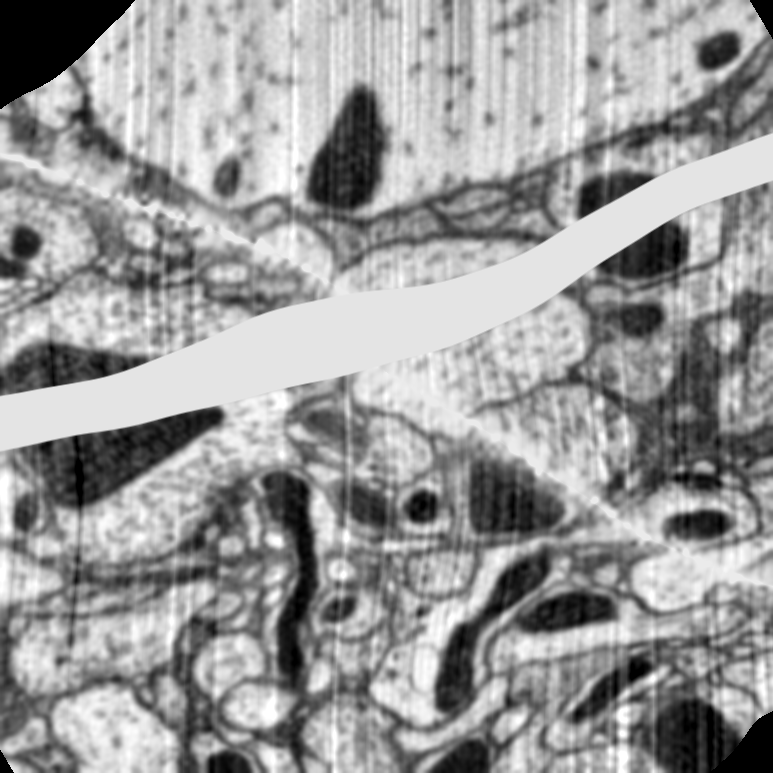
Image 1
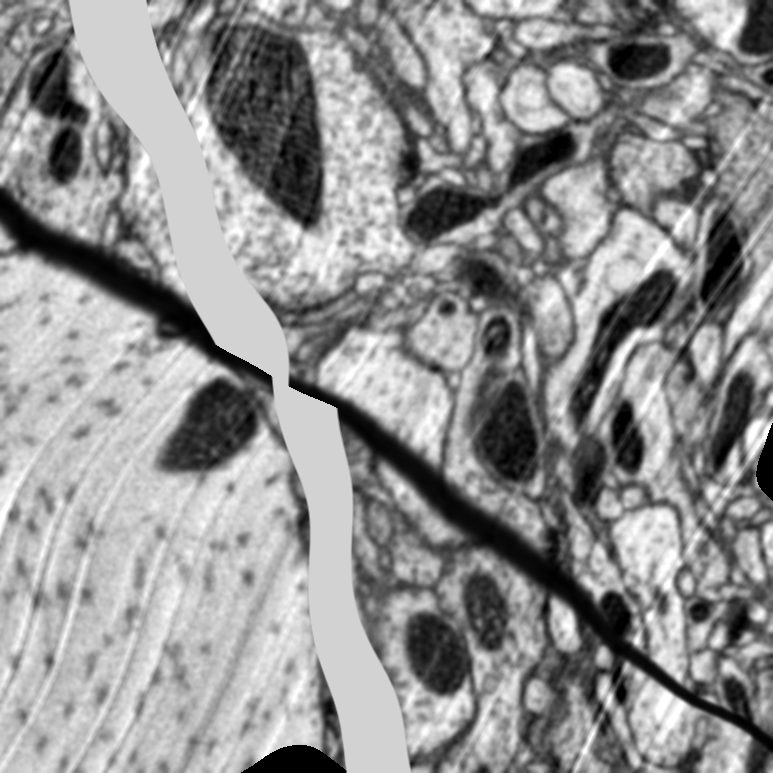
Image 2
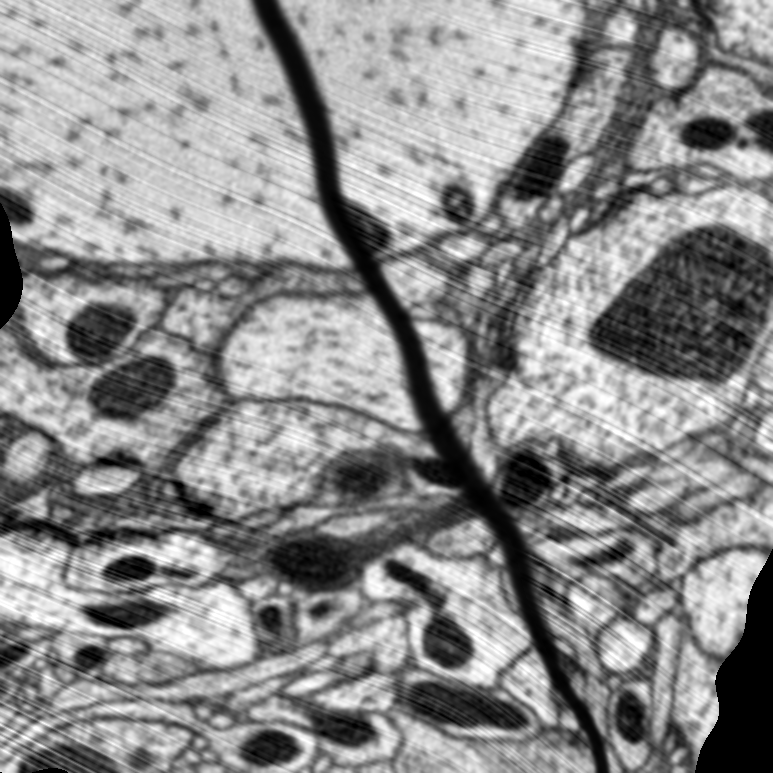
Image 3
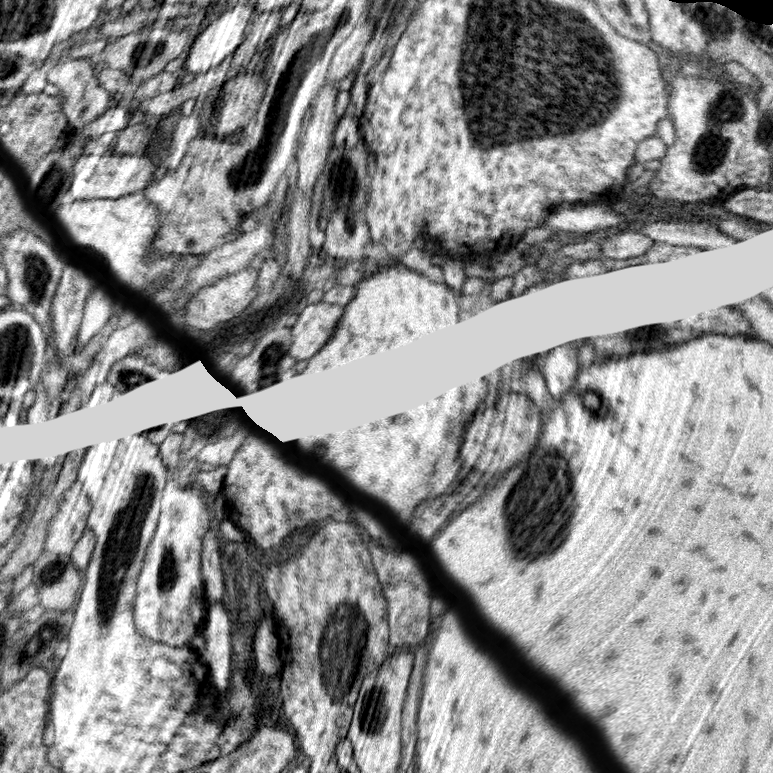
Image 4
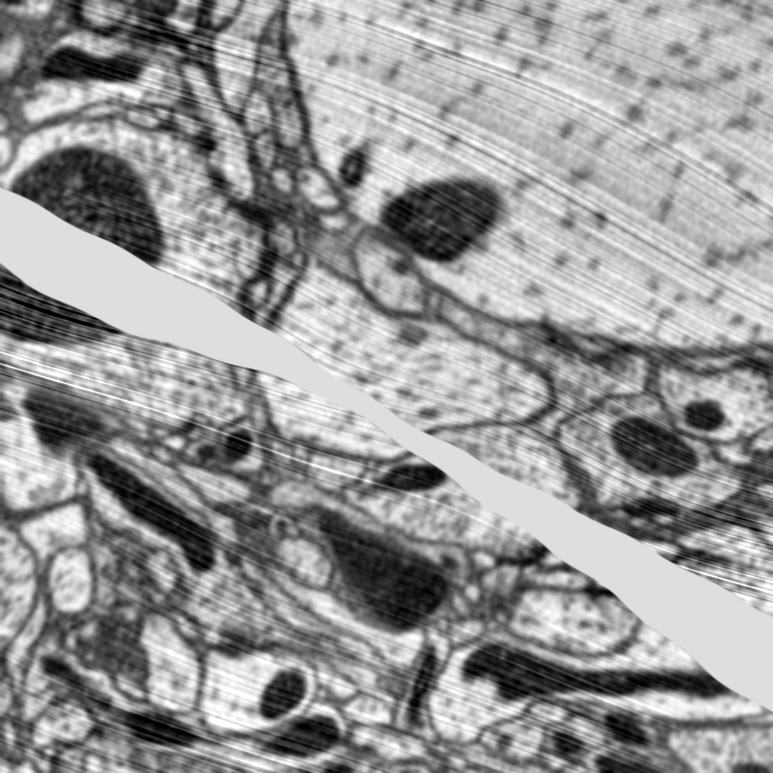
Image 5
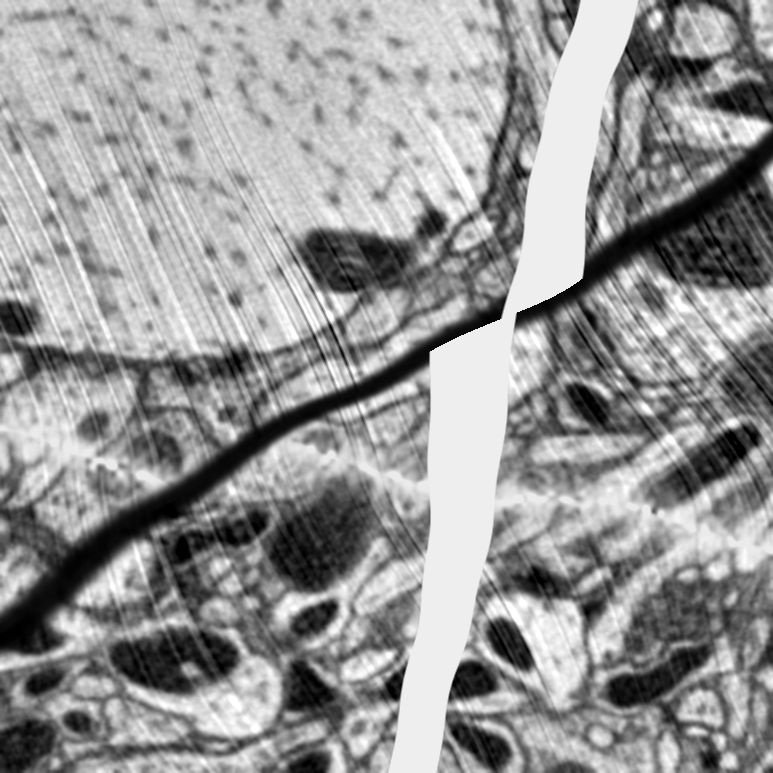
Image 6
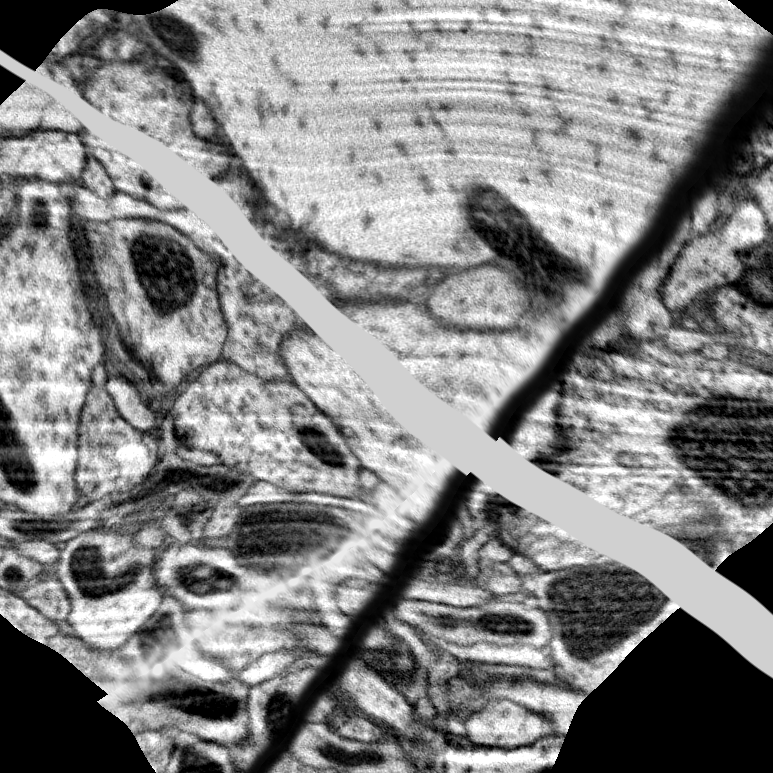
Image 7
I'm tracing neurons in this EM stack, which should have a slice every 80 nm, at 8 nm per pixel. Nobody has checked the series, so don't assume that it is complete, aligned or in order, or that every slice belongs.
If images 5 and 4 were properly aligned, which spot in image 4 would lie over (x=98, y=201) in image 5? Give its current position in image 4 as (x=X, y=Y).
(x=559, y=93)

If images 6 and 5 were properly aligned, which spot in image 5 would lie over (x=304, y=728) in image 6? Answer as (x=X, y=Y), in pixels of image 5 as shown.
(x=413, y=750)

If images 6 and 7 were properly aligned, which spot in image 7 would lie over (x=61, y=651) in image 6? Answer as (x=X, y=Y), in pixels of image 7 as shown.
(x=42, y=515)

